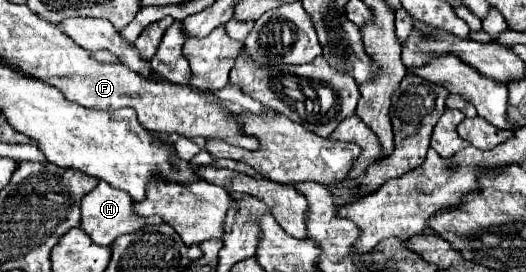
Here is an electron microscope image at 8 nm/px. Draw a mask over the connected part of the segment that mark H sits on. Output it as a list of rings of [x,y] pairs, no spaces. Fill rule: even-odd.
[[[100,181],[96,185],[94,191],[86,193],[82,197],[82,203],[80,203],[80,209],[82,209],[82,221],[80,221],[80,229],[84,233],[90,235],[90,239],[96,243],[96,245],[110,245],[118,235],[124,235],[124,233],[132,233],[132,231],[138,231],[146,225],[156,225],[156,223],[162,223],[160,217],[138,217],[134,211],[132,211],[132,197],[122,191],[122,189],[116,189],[116,187],[110,187],[106,185],[106,181]]]

